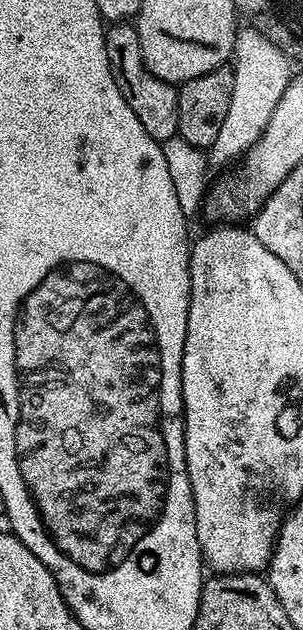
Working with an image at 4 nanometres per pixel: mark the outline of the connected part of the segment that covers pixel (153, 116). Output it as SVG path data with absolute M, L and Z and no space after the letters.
M129 21L114 22L105 32L105 44L107 65L111 65L115 85L119 85L119 93L123 93L123 101L131 105L131 113L135 113L135 117L143 121L143 129L147 129L147 133L153 139L164 141L174 138L177 135L178 88L174 84L163 82L147 69L136 26Z

